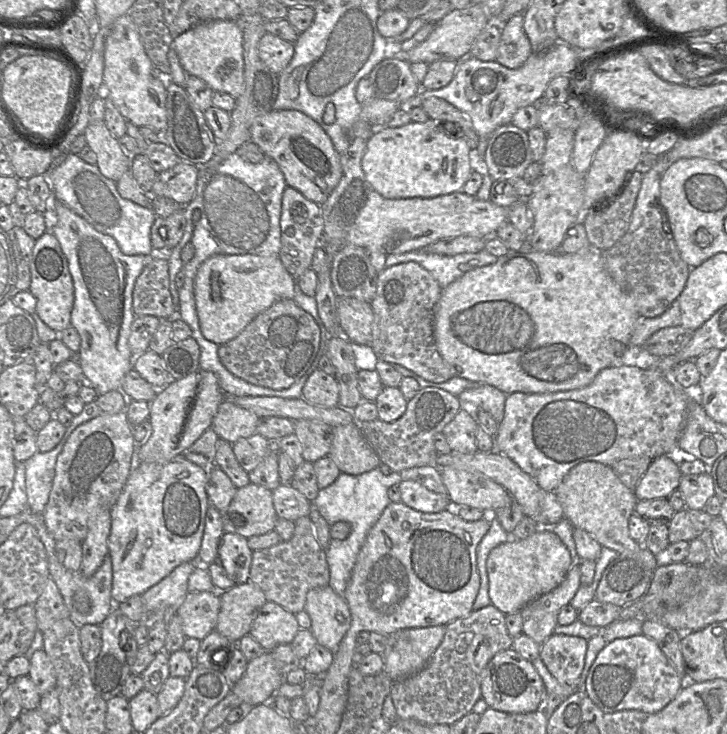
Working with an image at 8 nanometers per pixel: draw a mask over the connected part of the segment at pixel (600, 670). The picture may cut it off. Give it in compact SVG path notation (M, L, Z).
M641 634L606 644L591 665L584 691L603 712L640 710L653 714L662 710L680 692L682 678L657 643Z

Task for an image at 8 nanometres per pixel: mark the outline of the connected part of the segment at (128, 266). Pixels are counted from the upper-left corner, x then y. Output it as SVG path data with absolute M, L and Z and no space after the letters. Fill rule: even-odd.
M53 195L48 215L50 217L48 231L52 231L57 237L68 260L68 268L73 280L74 303L70 325L80 336L79 364L83 371L83 378L99 394L120 390L124 376L133 369L135 357L128 345L131 325L136 317L132 307L133 289L144 267L153 260L153 249L147 256L123 254L114 238L97 231L63 202L53 199Z

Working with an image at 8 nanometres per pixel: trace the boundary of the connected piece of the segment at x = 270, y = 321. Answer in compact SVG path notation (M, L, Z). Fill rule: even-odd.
M284 299L257 315L240 334L219 346L218 356L224 367L246 382L283 390L291 387L307 372L320 344L320 329L314 318L293 299Z

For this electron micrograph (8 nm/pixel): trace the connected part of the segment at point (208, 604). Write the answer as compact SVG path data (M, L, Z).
M217 590L187 593L176 615L181 618L186 638L203 640L215 630L220 611Z

